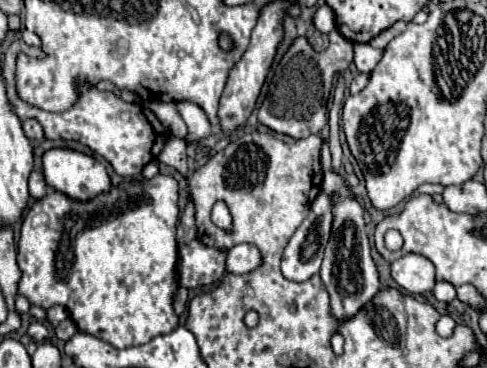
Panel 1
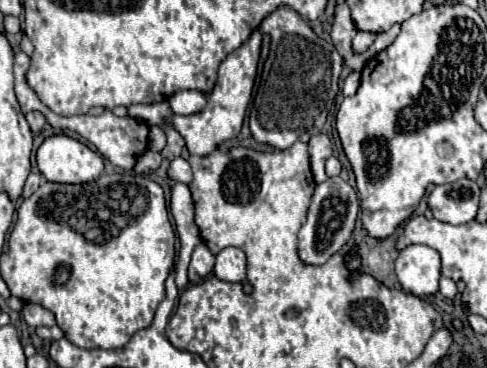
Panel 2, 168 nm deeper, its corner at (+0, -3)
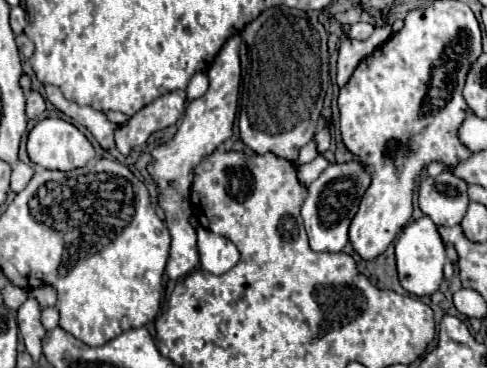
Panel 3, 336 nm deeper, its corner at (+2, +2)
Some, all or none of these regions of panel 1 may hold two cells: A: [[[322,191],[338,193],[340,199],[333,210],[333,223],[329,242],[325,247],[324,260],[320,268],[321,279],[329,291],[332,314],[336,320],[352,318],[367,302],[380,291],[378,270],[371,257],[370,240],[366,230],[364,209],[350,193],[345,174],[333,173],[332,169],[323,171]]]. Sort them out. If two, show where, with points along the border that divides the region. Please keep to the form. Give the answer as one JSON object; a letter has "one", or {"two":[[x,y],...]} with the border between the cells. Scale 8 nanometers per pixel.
{"A":"one"}

